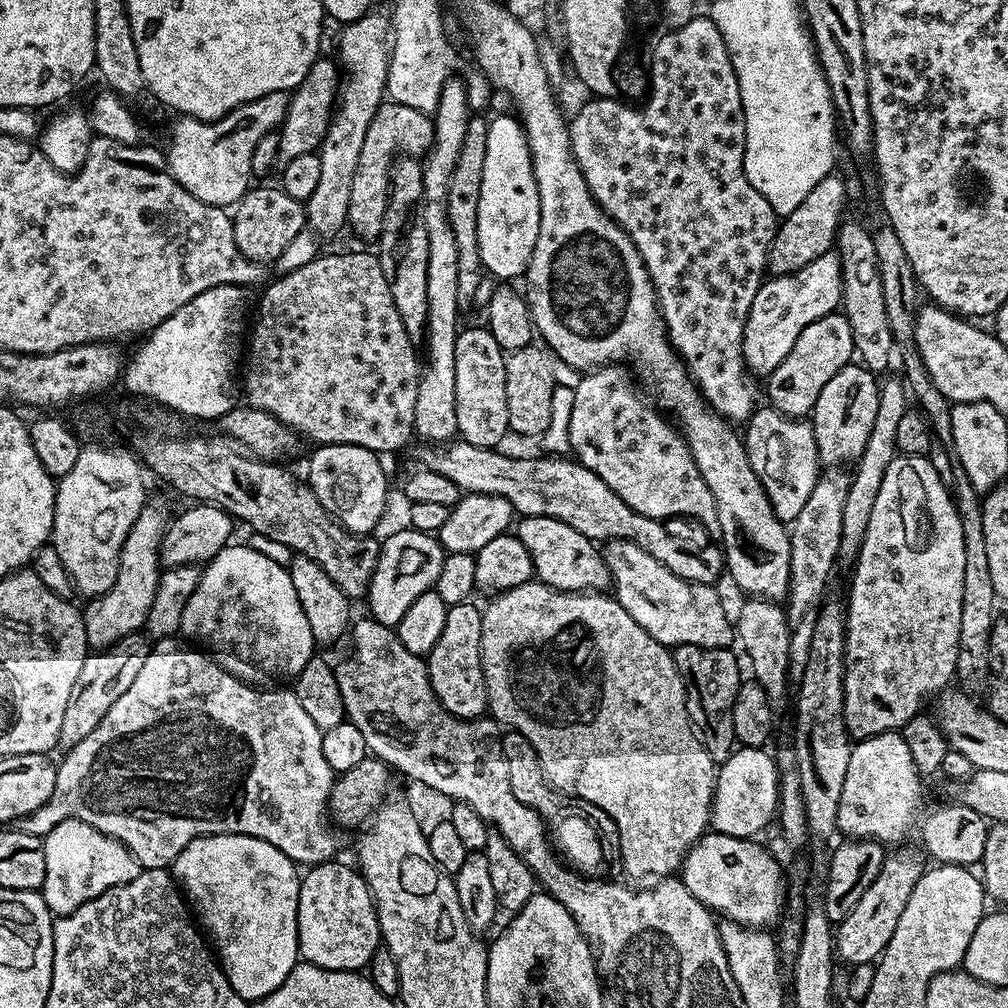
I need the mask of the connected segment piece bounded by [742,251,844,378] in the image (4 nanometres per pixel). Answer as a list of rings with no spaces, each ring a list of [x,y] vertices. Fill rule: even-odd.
[[[835,251],[814,258],[814,262],[802,266],[802,270],[765,279],[758,294],[754,294],[754,302],[744,319],[742,354],[749,372],[760,378],[771,376],[782,358],[794,350],[798,334],[802,334],[812,320],[833,315],[841,307],[843,295],[840,258]]]

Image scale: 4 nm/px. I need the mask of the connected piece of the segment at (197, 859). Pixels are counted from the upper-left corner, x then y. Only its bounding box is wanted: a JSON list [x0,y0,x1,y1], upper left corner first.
[170,836,302,1002]

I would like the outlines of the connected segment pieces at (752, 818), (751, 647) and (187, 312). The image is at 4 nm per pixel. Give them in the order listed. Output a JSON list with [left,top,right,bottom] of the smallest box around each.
[[710,747,780,838],[734,598,790,702],[122,284,250,422]]

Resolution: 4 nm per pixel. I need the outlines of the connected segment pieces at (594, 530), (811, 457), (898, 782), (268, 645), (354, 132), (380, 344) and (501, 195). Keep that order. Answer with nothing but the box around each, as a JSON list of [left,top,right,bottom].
[[422,439,726,585],[742,406,822,522],[837,731,989,865],[181,544,316,686],[306,10,390,236],[242,252,422,454],[476,115,540,282]]

